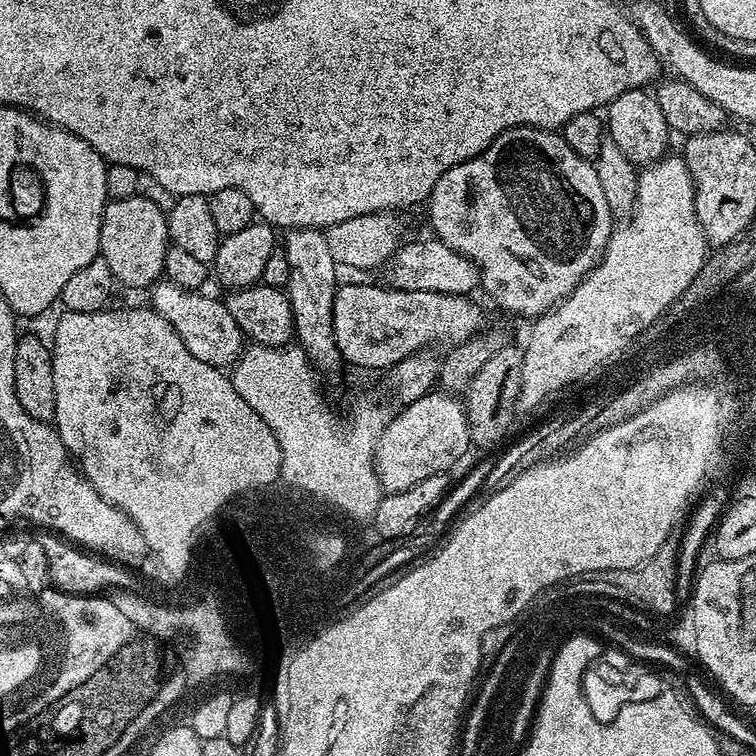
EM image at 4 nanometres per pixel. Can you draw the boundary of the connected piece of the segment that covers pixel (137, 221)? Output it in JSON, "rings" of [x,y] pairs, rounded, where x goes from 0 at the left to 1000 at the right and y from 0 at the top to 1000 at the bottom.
{"rings":[[[187,259],[161,262],[160,265],[144,265],[135,283],[131,343],[138,344],[140,352],[146,352],[149,372],[159,374],[160,370],[169,381],[200,382],[201,377],[217,365],[217,348],[220,347],[220,336],[224,327],[222,287],[214,276],[204,272],[204,267],[198,267]]]}

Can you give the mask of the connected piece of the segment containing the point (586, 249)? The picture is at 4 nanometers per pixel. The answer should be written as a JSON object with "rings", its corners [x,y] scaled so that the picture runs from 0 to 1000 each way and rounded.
{"rings":[[[685,168],[659,177],[659,183],[653,183],[653,188],[648,188],[648,193],[638,204],[603,217],[595,225],[590,225],[585,235],[579,235],[574,251],[565,262],[565,275],[566,291],[571,295],[573,304],[577,306],[573,307],[575,316],[595,325],[602,333],[615,339],[618,344],[628,347],[630,356],[635,358],[635,376],[656,396],[657,405],[679,413],[683,418],[704,418],[702,421],[713,421],[720,414],[730,411],[741,398],[753,392],[771,373],[774,365],[794,348],[794,340],[799,337],[812,300],[812,287],[807,272],[802,272],[802,262],[791,241],[787,216],[759,204],[759,198],[749,193],[745,179],[739,173],[722,169]]]}

